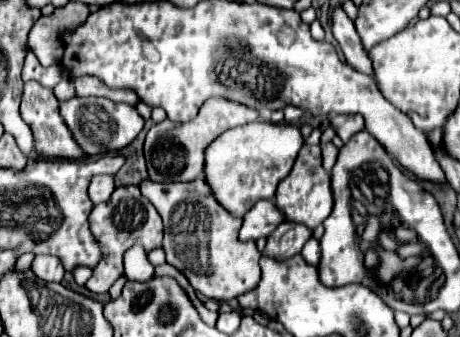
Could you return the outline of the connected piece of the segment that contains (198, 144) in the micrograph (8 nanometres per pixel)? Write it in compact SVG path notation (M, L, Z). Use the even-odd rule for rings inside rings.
M210 98L204 102L200 108L198 116L190 122L172 122L164 120L160 124L154 124L144 142L144 156L146 156L146 166L148 166L148 176L154 182L168 182L168 180L194 180L204 172L204 148L224 130L236 128L248 122L256 122L260 114L248 106L234 104L230 100L222 98Z

